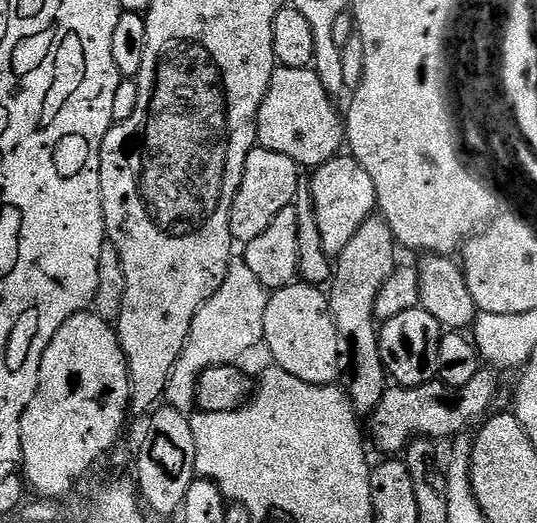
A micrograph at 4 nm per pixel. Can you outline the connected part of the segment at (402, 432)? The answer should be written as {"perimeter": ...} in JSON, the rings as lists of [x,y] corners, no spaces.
{"perimeter":[[[480,368],[476,376],[472,376],[472,380],[463,386],[445,386],[437,380],[425,382],[423,386],[391,385],[384,392],[380,404],[376,404],[368,416],[369,441],[372,446],[374,441],[375,448],[382,456],[398,456],[415,436],[431,440],[453,440],[466,432],[470,425],[473,427],[491,409],[489,406],[494,402],[497,377],[499,375],[493,369]]]}

